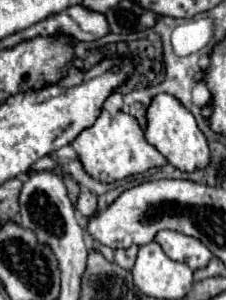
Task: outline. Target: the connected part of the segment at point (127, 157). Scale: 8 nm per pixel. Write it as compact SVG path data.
M102 110L96 124L82 130L78 134L78 138L72 142L72 146L78 152L80 162L84 164L86 172L102 184L110 184L110 182L116 182L116 180L122 180L122 178L128 178L134 174L142 174L150 168L168 166L168 160L154 146L150 146L144 140L142 128L138 126L136 118L130 114L124 114L124 112L116 112L112 116L110 112Z

